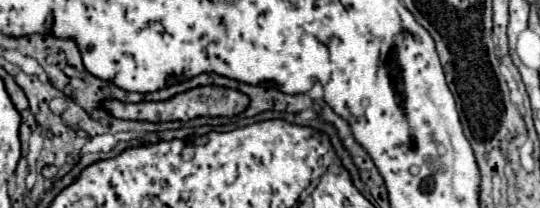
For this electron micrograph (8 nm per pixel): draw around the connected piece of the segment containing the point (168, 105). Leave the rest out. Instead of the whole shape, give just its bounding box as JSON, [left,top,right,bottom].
[102,86,248,122]

